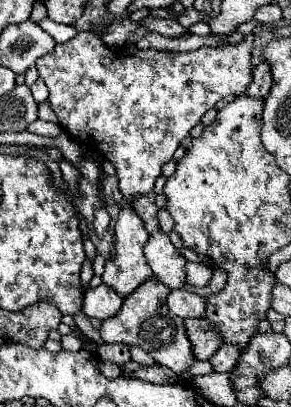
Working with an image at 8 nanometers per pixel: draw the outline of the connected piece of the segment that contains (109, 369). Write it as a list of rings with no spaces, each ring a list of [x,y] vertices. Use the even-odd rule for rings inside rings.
[[[100,361],[98,368],[100,369],[100,372],[108,379],[115,379],[119,376],[121,376],[121,368],[113,363],[110,363],[109,361]]]

